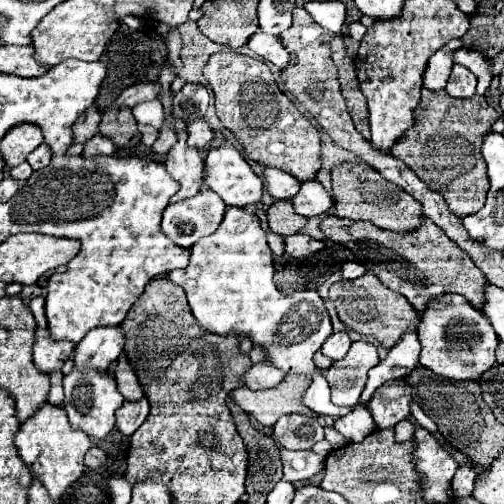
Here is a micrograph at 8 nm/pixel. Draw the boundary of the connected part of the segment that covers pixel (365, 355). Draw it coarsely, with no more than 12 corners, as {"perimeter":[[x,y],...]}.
{"perimeter":[[352,342],[326,370],[336,406],[356,406],[378,348]]}

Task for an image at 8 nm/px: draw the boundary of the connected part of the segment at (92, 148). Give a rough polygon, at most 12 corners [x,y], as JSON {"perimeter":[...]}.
{"perimeter":[[92,136],[82,156],[112,154],[114,144],[106,136]]}

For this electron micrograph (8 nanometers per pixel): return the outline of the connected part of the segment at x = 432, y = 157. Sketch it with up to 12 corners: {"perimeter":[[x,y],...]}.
{"perimeter":[[422,88],[390,154],[464,218],[486,202],[484,96]]}

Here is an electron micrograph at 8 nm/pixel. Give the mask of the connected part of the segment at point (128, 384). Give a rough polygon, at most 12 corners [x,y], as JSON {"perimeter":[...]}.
{"perimeter":[[126,352],[120,354],[114,376],[126,400],[144,396]]}

